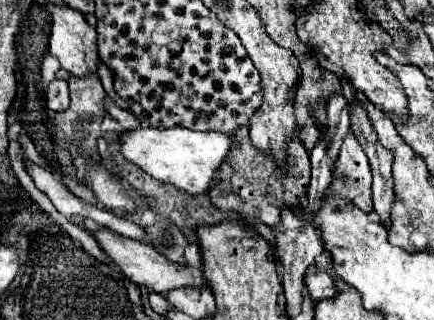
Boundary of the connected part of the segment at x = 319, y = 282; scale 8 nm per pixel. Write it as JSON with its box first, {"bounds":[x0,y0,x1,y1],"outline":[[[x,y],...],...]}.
{"bounds":[306,266,338,300],"outline":[[[316,266],[308,268],[306,286],[308,286],[308,292],[314,300],[324,300],[324,298],[330,298],[330,296],[338,294],[336,276],[332,272],[316,268]]]}

